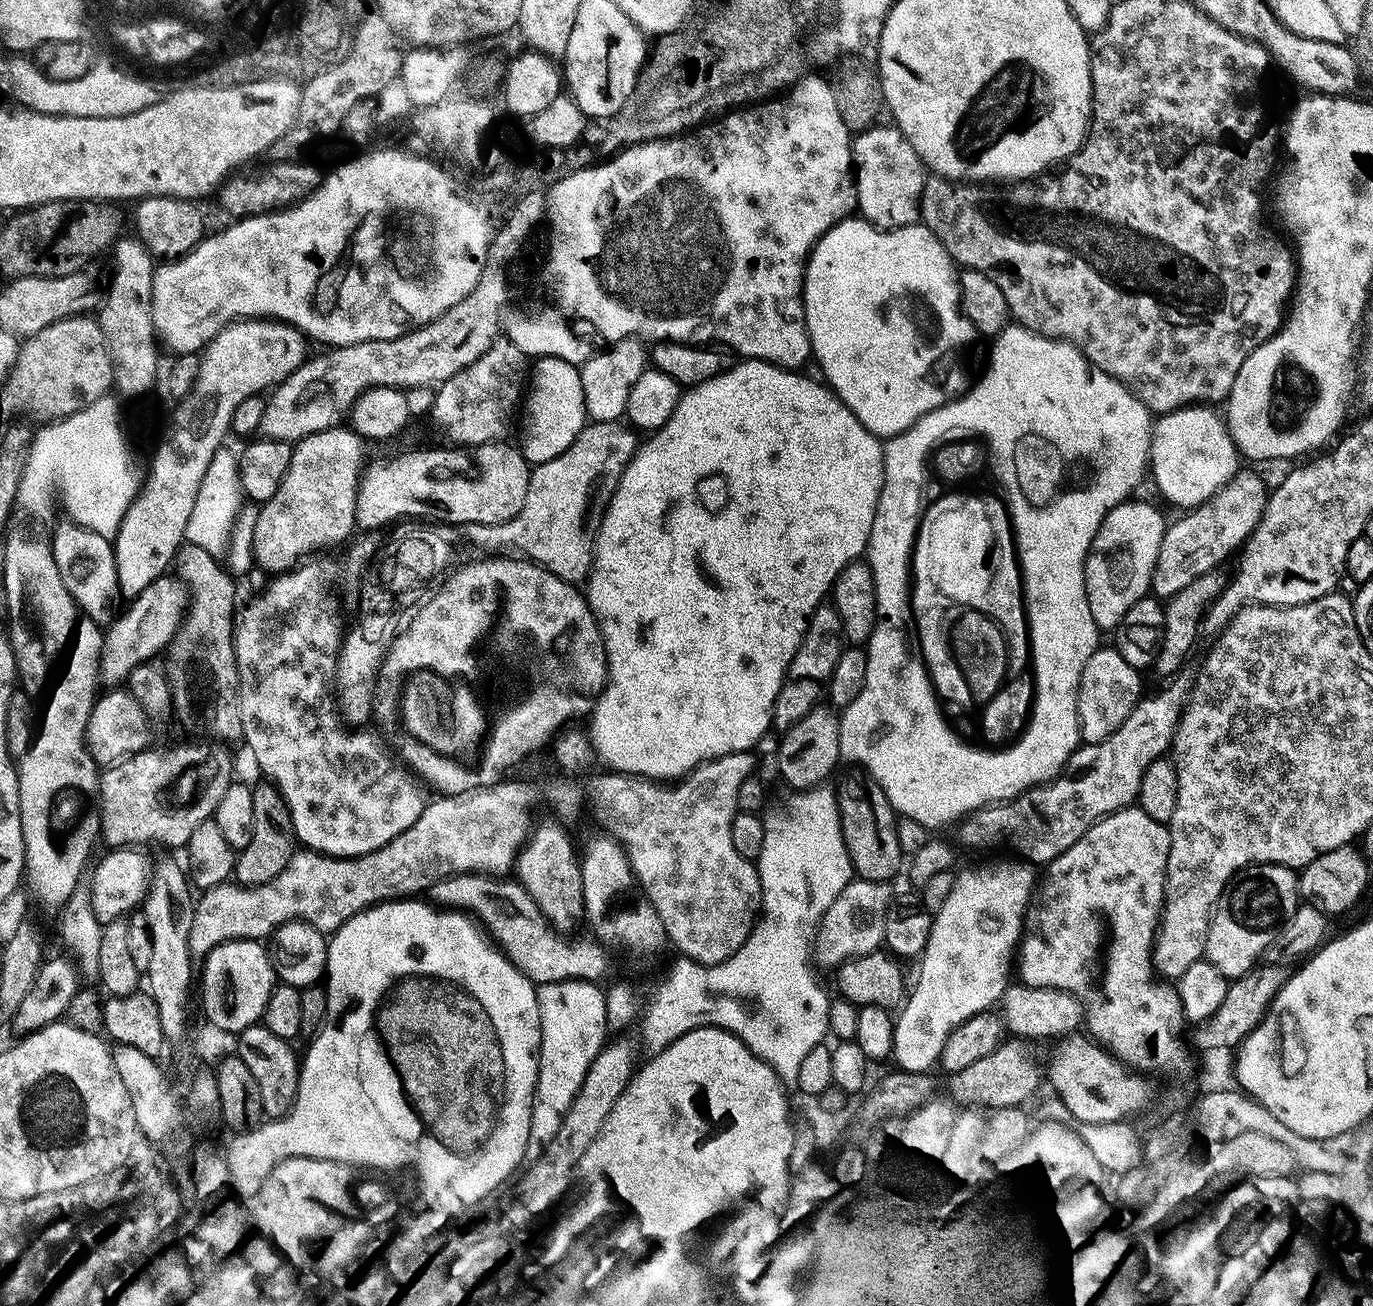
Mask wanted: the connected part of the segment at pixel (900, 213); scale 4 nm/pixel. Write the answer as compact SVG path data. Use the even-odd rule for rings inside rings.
M873 126L852 142L852 166L856 178L858 212L875 228L895 230L920 224L920 203L924 193L926 165L895 126Z

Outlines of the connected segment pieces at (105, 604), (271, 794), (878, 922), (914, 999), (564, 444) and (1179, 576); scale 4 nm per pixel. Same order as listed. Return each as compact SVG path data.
M65 522L65 524L57 526L56 537L51 537L50 543L54 562L58 562L58 574L62 574L62 582L74 598L76 605L80 607L87 619L101 626L107 625L113 619L112 607L116 604L116 598L118 599L121 595L116 569L116 549L113 541L102 534L94 534L90 530L86 530L81 524Z
M271 786L257 787L254 791L254 826L250 838L250 846L239 853L234 873L235 883L245 888L257 888L268 884L292 861L298 851L296 832L292 829L292 819L288 814L288 807L279 792Z
M855 879L827 911L816 934L813 959L819 967L835 970L854 957L868 957L885 945L887 914L894 903L892 886Z
M1012 858L1009 864L988 864L985 868L972 868L969 872L959 873L955 877L953 892L947 898L942 910L934 916L932 922L932 933L929 936L928 945L925 947L920 964L920 981L916 984L916 989L911 989L910 995L907 997L906 1003L899 1009L898 1015L895 1017L896 1033L894 1034L894 1064L901 1072L931 1073L932 1067L935 1069L940 1062L940 1055L946 1046L946 1042L950 1038L950 1034L954 1034L956 1028L960 1028L967 1020L973 1020L975 1016L979 1016L981 1012L987 1012L995 1009L1001 1003L1004 992L1010 986L1008 980L1008 971L1014 968L1014 953L1017 951L1018 945L1022 939L1024 931L1024 913L1028 911L1028 902L1032 898L1032 893L1038 883L1038 872L1033 865L1019 859Z
M545 356L539 357L535 364L536 369L533 372L531 369L526 399L522 404L522 416L524 412L522 451L532 466L554 462L554 458L566 454L566 450L574 446L574 442L590 420L583 393L581 369L570 362L562 362L562 358Z
M1240 470L1232 481L1200 508L1181 515L1181 520L1173 524L1171 521L1164 533L1156 573L1152 575L1152 592L1161 601L1167 602L1186 590L1190 582L1215 571L1231 552L1237 553L1262 522L1269 495L1270 488L1264 485L1258 473Z

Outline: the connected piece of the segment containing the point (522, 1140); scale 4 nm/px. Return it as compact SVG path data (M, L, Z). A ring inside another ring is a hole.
M409 898L377 904L374 908L358 913L331 937L326 977L328 1013L320 1031L309 1043L313 1044L309 1046L308 1053L303 1053L298 1098L294 1102L292 1113L282 1120L264 1122L237 1135L240 1137L226 1151L230 1188L237 1192L235 1195L241 1201L248 1202L255 1198L262 1190L266 1178L270 1178L272 1171L287 1160L329 1160L350 1164L357 1170L375 1170L376 1162L372 1162L372 1156L396 1156L396 1160L392 1160L392 1164L388 1166L388 1174L398 1174L403 1168L413 1168L420 1179L416 1213L402 1224L407 1243L412 1243L416 1248L443 1249L448 1246L443 1244L450 1243L467 1226L468 1220L464 1215L471 1208L478 1207L483 1200L490 1199L516 1171L521 1171L520 1163L524 1156L529 1155L530 1118L536 1083L540 1077L537 989L508 961L503 951L498 950L475 919L464 914L445 914L431 903L419 904L420 902L419 899Z

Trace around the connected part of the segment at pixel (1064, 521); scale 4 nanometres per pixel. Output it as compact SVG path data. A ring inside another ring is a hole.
M1009 326L1009 327L1007 327L1007 328L1005 328L1005 329L1004 329L1004 331L1003 331L1003 332L1001 332L1001 333L1000 333L1000 335L999 335L999 336L997 336L997 337L995 337L995 339L993 339L993 340L992 340L992 341L991 341L991 344L992 344L992 353L990 353L990 354L989 354L989 356L988 356L988 364L989 364L989 368L988 368L988 369L986 369L986 370L985 370L985 372L984 372L984 377L982 377L982 378L981 378L981 380L980 380L980 381L978 381L978 382L977 382L977 384L976 384L976 381L975 381L975 383L973 383L973 384L972 384L972 385L971 385L971 387L969 387L969 388L968 388L968 389L967 389L967 391L965 391L965 392L964 392L964 393L963 393L963 394L961 394L961 395L959 395L959 396L957 396L957 397L955 397L955 398L953 398L953 399L951 399L951 400L949 400L949 401L948 401L948 403L947 403L947 404L944 404L944 405L942 405L942 407L941 407L941 408L938 408L938 409L936 409L936 410L934 410L934 411L933 411L933 412L930 412L930 413L928 413L928 414L926 414L926 415L925 415L925 416L924 416L924 417L922 417L922 419L920 419L920 420L919 420L919 421L918 421L918 422L917 422L917 423L916 423L916 424L915 424L915 426L913 426L913 427L912 427L912 429L910 429L910 430L909 430L909 432L903 432L903 434L901 434L901 436L894 436L894 437L891 437L891 439L889 439L889 440L888 440L888 441L887 441L887 443L885 443L885 444L884 444L884 488L883 488L883 490L882 490L882 491L881 491L881 492L880 492L880 505L878 505L878 506L877 506L877 508L876 508L876 517L875 517L875 518L874 518L874 530L873 530L873 531L872 531L872 540L871 540L871 542L869 542L869 543L868 543L868 550L867 550L867 553L866 553L866 560L867 560L867 563L869 563L869 564L871 564L871 566L872 566L872 573L873 573L873 574L874 574L874 582L875 582L875 583L876 583L876 593L877 593L877 594L878 594L878 614L877 614L877 615L876 615L876 629L875 629L875 630L874 630L874 634L873 634L873 635L872 635L872 639L871 639L871 640L869 640L869 641L868 641L868 643L867 643L867 645L866 645L866 651L867 651L867 653L868 653L868 658L869 658L869 670L868 670L868 671L867 671L867 673L866 673L866 682L865 682L865 685L864 685L864 687L863 687L863 688L862 688L862 692L861 692L861 694L860 694L860 695L859 695L859 696L858 696L858 698L857 698L857 700L856 700L856 701L854 701L854 702L853 702L853 704L852 704L852 705L850 705L850 706L849 706L849 707L848 707L848 708L845 708L845 709L843 709L843 712L842 712L842 719L841 719L841 722L840 722L840 754L841 754L841 757L843 757L843 759L844 759L844 760L845 760L845 761L847 761L847 760L853 760L853 762L854 762L854 763L856 763L856 764L853 764L853 765L856 765L856 766L859 766L859 767L860 767L860 768L861 768L861 769L863 769L863 771L865 771L865 772L867 772L867 773L868 773L868 775L869 775L869 776L871 776L871 777L872 777L872 779L874 779L874 780L876 780L876 781L877 781L877 782L878 782L878 786L882 786L882 790L883 790L883 791L884 791L884 793L885 793L885 794L886 794L886 798L887 798L887 799L888 799L888 801L889 801L889 802L891 802L891 804L892 804L892 806L893 806L893 808L895 808L895 809L896 809L896 811L897 811L897 813L899 813L899 815L900 815L900 816L909 816L909 817L910 817L910 818L914 818L914 822L922 822L922 826L926 826L926 827L927 827L927 828L928 828L928 829L930 829L930 830L936 830L936 828L948 828L948 827L950 827L950 828L949 828L949 829L951 829L951 828L952 828L952 827L953 827L953 826L956 826L956 825L959 825L959 823L960 823L960 821L962 821L962 820L964 820L964 819L965 819L965 818L967 818L967 817L968 817L968 816L971 816L971 815L972 815L972 813L974 813L974 812L981 812L981 811L982 811L982 810L983 810L983 809L984 809L984 808L990 808L990 807L992 807L992 805L994 805L994 804L1003 804L1003 803L1005 803L1005 802L1007 802L1007 801L1010 801L1010 800L1014 800L1014 799L1016 799L1016 797L1017 797L1017 796L1020 796L1020 795L1021 795L1021 794L1023 794L1023 793L1024 793L1024 792L1028 792L1028 791L1029 791L1029 790L1031 790L1031 789L1032 789L1032 788L1037 788L1037 786L1039 786L1039 784L1051 784L1051 783L1052 783L1052 781L1053 781L1053 780L1055 780L1055 779L1056 779L1056 777L1057 777L1057 776L1059 776L1059 775L1060 775L1060 773L1061 773L1061 772L1063 772L1063 770L1064 770L1064 767L1065 767L1065 766L1066 766L1066 765L1067 765L1067 764L1068 764L1068 760L1069 760L1069 758L1071 758L1071 757L1072 757L1072 755L1073 755L1073 754L1075 754L1075 753L1076 753L1076 749L1077 749L1077 748L1079 748L1079 747L1081 747L1081 744L1082 744L1082 737L1081 737L1081 734L1080 734L1080 683L1081 683L1081 682L1082 682L1082 674L1083 674L1083 673L1084 673L1084 671L1085 671L1085 670L1086 670L1086 662L1090 662L1090 658L1091 658L1091 657L1092 657L1092 655L1093 655L1093 654L1095 654L1095 653L1096 653L1096 652L1097 652L1097 651L1098 651L1098 649L1099 649L1099 648L1100 648L1100 647L1101 647L1101 644L1102 644L1102 641L1100 641L1100 636L1102 636L1102 629L1101 629L1101 628L1100 628L1100 627L1099 627L1099 626L1098 626L1098 625L1097 625L1097 624L1096 624L1096 623L1095 623L1095 622L1094 622L1094 614L1090 614L1090 602L1089 602L1089 601L1088 601L1088 595L1087 595L1087 594L1086 594L1086 562L1087 562L1087 561L1088 561L1088 555L1089 555L1089 553L1091 553L1091 552L1092 552L1092 543L1093 543L1093 542L1094 542L1094 538L1095 538L1095 537L1096 537L1096 534L1097 534L1097 532L1098 532L1098 530L1099 530L1099 529L1100 529L1100 527L1101 527L1101 526L1102 526L1102 522L1103 522L1103 521L1104 521L1104 520L1105 520L1105 518L1106 518L1106 517L1107 517L1107 516L1109 516L1109 514L1110 514L1110 513L1112 513L1112 511L1113 511L1113 510L1115 510L1115 509L1116 509L1116 508L1117 508L1117 506L1119 506L1119 504L1126 504L1126 503L1129 503L1129 501L1131 501L1131 500L1132 500L1132 499L1133 499L1133 496L1132 496L1132 491L1134 491L1134 490L1135 490L1135 488L1136 488L1136 487L1138 487L1138 486L1139 486L1139 484L1140 484L1140 483L1142 483L1142 482L1143 482L1143 480L1144 480L1144 474L1145 474L1145 478L1146 478L1146 473L1147 473L1147 472L1148 472L1148 471L1149 471L1149 468L1150 468L1150 457L1151 457L1151 454L1152 454L1152 452L1151 452L1151 442L1152 442L1152 427L1153 427L1153 423L1154 423L1154 416L1153 416L1153 413L1151 413L1151 412L1149 412L1149 411L1148 411L1148 408L1147 408L1147 406L1146 406L1146 405L1144 405L1144 403L1142 403L1142 402L1141 402L1141 400L1140 400L1140 399L1138 399L1138 397L1136 397L1136 396L1135 396L1135 394L1133 394L1133 393L1132 393L1132 391L1131 391L1131 390L1130 390L1130 389L1128 389L1128 388L1127 388L1127 386L1126 386L1126 385L1125 385L1125 384L1122 384L1122 383L1120 383L1120 381L1119 381L1119 380L1115 380L1115 379L1114 379L1114 378L1113 378L1113 376L1108 376L1108 375L1106 375L1106 374L1105 374L1105 372L1098 372L1098 371L1096 371L1096 369L1095 369L1095 368L1093 368L1093 367L1092 367L1092 365L1091 365L1091 364L1089 364L1089 362L1088 362L1088 360L1087 360L1087 359L1086 359L1086 358L1085 358L1085 356L1084 356L1084 355L1083 355L1083 354L1081 354L1081 353L1080 353L1080 352L1079 352L1079 350L1077 350L1077 348L1075 348L1075 347L1074 347L1074 346L1073 346L1073 345L1072 345L1072 344L1069 344L1069 343L1068 343L1068 341L1067 341L1067 340L1051 340L1051 339L1050 339L1050 338L1049 338L1049 337L1048 337L1048 336L1038 336L1038 335L1036 335L1036 333L1034 333L1034 332L1032 332L1032 331L1031 331L1031 330L1029 330L1029 328L1021 328L1021 327L1019 327L1019 326ZM964 420L972 420L972 428L976 428L976 432L988 432L988 440L992 440L992 444L996 444L996 460L1000 460L1000 476L1004 476L1004 481L1006 481L1006 487L1008 487L1008 488L1009 488L1009 489L1010 489L1010 498L1012 498L1012 509L1014 509L1014 511L1016 511L1016 524L1020 524L1020 544L1024 544L1024 564L1028 564L1028 592L1032 592L1032 624L1036 624L1036 660L1040 660L1040 712L1036 712L1036 724L1032 724L1032 732L1028 732L1028 740L1024 740L1024 744L1020 744L1020 748L1016 748L1016 752L1008 752L1008 756L980 756L980 752L968 752L968 748L960 748L960 744L956 744L956 740L952 740L952 736L948 736L948 727L946 727L946 724L940 724L940 719L942 719L942 718L943 718L943 716L936 716L936 711L937 711L937 710L939 710L939 708L940 708L940 707L939 707L939 706L938 706L938 704L932 704L932 696L931 696L931 695L930 695L930 693L928 693L928 684L924 684L924 672L920 672L920 664L916 664L916 660L912 660L912 656L911 656L911 655L910 655L910 645L908 645L908 640L907 640L907 638L906 638L906 630L905 630L905 628L904 628L904 620L908 620L908 600L907 600L907 598L906 598L906 597L904 597L904 575L905 575L905 574L906 574L906 570L907 570L907 568L908 568L908 547L909 547L909 546L911 546L911 544L912 544L912 528L916 528L916 507L918 507L918 497L919 497L919 496L920 496L920 460L924 460L924 452L928 452L928 444L932 444L932 440L936 440L936 436L940 436L940 432L948 432L948 428L968 428L968 424L964 424Z

